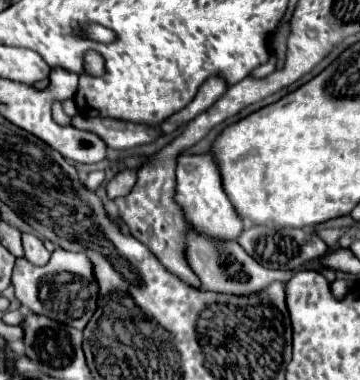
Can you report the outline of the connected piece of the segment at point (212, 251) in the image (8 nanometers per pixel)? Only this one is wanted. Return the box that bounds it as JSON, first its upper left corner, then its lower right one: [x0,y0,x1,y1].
[187,228,293,294]

